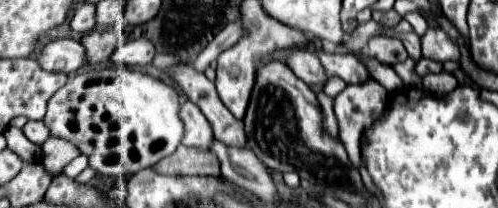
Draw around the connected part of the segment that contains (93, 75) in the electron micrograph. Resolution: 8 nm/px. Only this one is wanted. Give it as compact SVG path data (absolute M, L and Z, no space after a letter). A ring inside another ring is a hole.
M114 65L106 69L88 69L70 77L66 85L50 97L44 123L50 127L50 135L74 143L80 149L80 153L84 153L90 159L90 167L94 167L98 173L112 177L128 177L144 167L156 165L160 159L176 151L184 135L182 121L178 119L178 107L180 97L176 89L172 89L170 85L146 73Z

